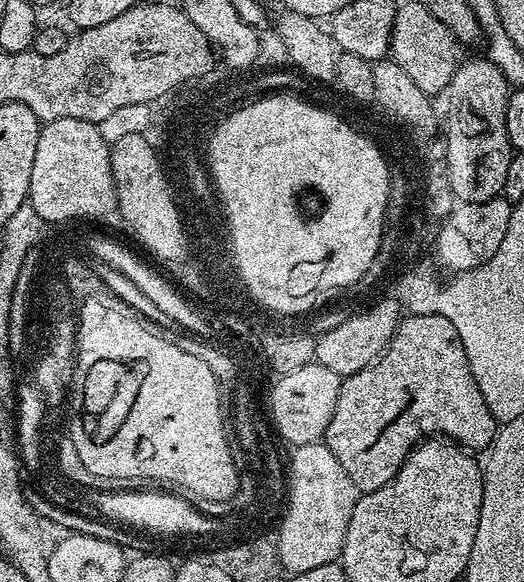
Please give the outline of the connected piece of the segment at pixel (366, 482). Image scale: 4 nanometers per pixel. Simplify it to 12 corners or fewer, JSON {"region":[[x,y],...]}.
{"region":[[406,314],[343,379],[324,443],[359,493],[500,421],[456,326]]}

